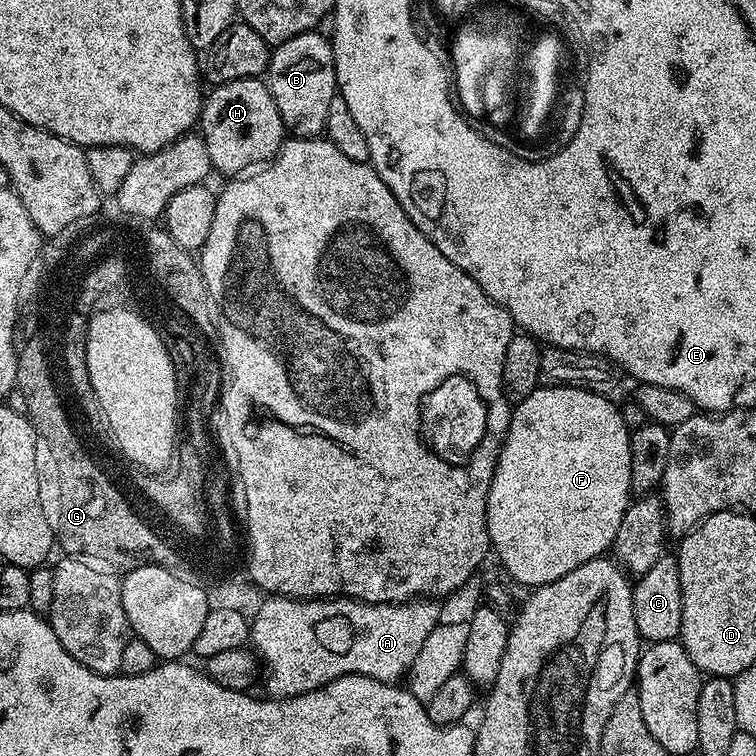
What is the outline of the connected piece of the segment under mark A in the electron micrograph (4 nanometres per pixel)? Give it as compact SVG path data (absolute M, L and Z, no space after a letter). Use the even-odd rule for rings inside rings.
M269 595L267 598L264 598L264 601L260 604L260 609L256 612L256 617L253 615L250 620L250 648L253 653L262 661L263 667L264 664L268 667L268 677L264 680L264 688L269 697L272 698L287 698L290 696L301 696L302 694L306 694L307 692L313 692L315 688L321 688L322 686L326 686L331 682L331 680L337 680L338 678L342 678L343 676L365 676L366 678L374 678L375 680L382 680L385 682L396 682L399 681L399 676L402 677L409 671L412 663L415 658L418 656L418 652L422 648L422 644L426 642L426 638L430 636L430 632L434 630L437 624L441 623L442 616L440 616L440 608L436 602L429 602L424 598L417 598L411 602L405 602L403 604L365 604L362 600L350 600L347 598L293 598L290 596L274 596Z

